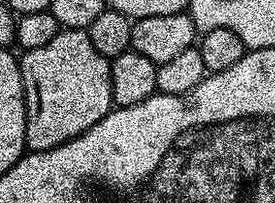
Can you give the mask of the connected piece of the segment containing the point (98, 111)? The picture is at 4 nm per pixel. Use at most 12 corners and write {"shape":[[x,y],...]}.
{"shape":[[84,29],[20,54],[25,144],[47,151],[114,108]]}

